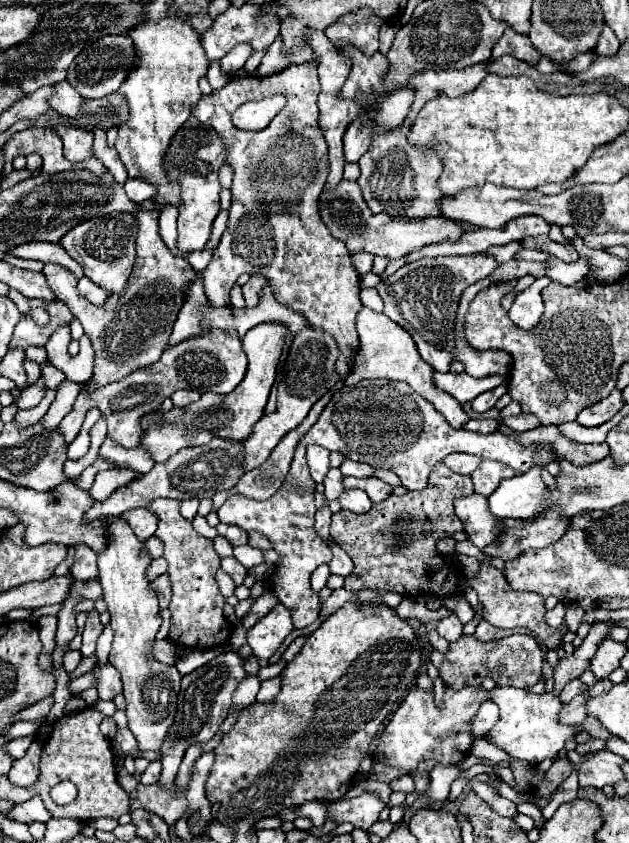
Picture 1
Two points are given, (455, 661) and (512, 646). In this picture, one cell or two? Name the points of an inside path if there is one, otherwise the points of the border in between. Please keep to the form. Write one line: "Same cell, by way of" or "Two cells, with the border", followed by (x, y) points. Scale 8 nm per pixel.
Same cell, by way of (485, 646)

